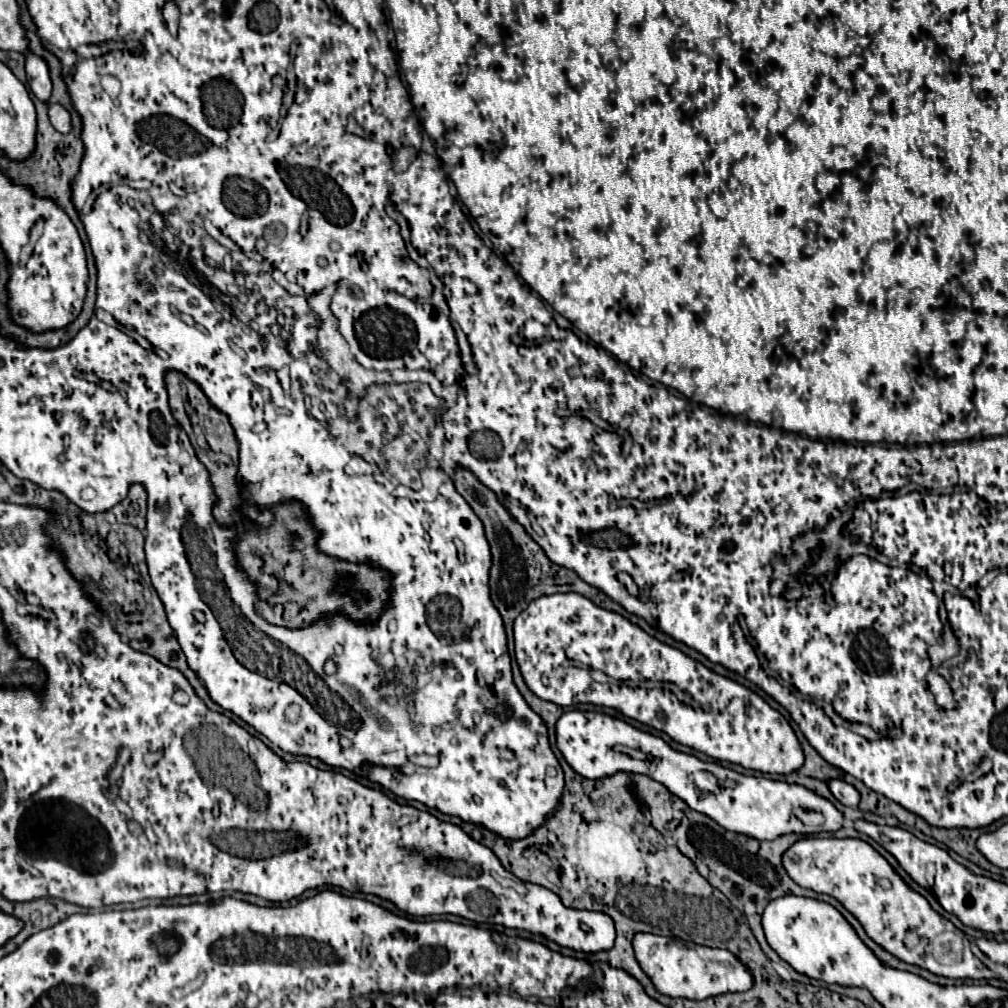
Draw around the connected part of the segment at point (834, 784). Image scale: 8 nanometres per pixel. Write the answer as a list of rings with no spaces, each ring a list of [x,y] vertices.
[[[831,779],[831,781],[829,781],[829,789],[831,789],[831,793],[835,795],[835,799],[841,801],[843,805],[857,807],[857,803],[859,803],[859,793],[857,793],[857,789],[855,789],[853,785],[849,785],[849,783],[841,781],[841,779]]]

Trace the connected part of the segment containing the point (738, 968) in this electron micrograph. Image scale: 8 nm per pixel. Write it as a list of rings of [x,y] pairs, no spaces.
[[[639,933],[633,939],[635,955],[641,965],[641,969],[651,977],[653,985],[659,993],[665,993],[669,997],[687,997],[687,999],[707,999],[715,997],[727,991],[747,991],[751,983],[751,975],[747,969],[723,949],[711,949],[703,945],[687,945],[681,939],[675,937],[659,937],[659,935],[647,935]]]

